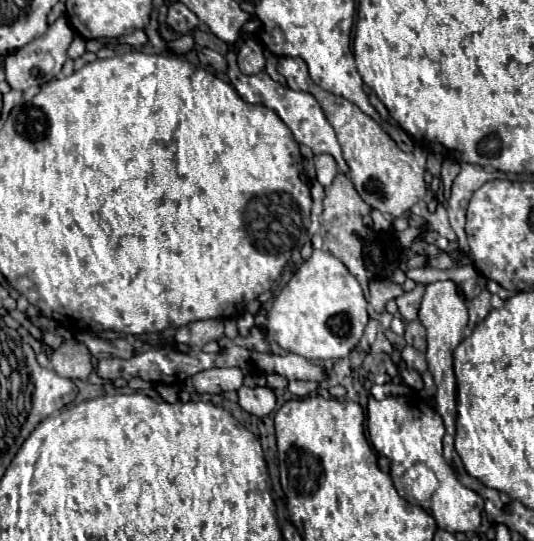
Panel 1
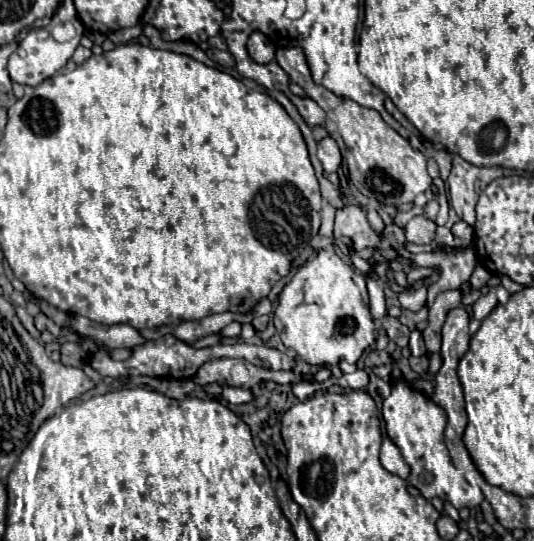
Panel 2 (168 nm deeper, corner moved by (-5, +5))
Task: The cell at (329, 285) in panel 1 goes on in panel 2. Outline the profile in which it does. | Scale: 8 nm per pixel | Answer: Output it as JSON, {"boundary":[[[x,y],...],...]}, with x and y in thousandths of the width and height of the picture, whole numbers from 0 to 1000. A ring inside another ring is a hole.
{"boundary":[[[599,462],[584,481],[577,481],[554,510],[543,518],[539,529],[532,529],[521,566],[513,573],[513,603],[524,617],[536,643],[551,647],[569,669],[584,677],[629,677],[637,665],[648,665],[652,673],[667,673],[670,662],[685,643],[693,643],[704,625],[708,610],[700,603],[693,566],[689,566],[689,536],[682,510],[667,506],[655,488],[648,488],[625,462]]]}

